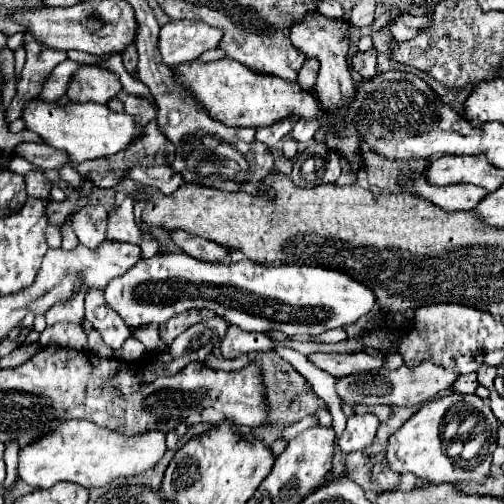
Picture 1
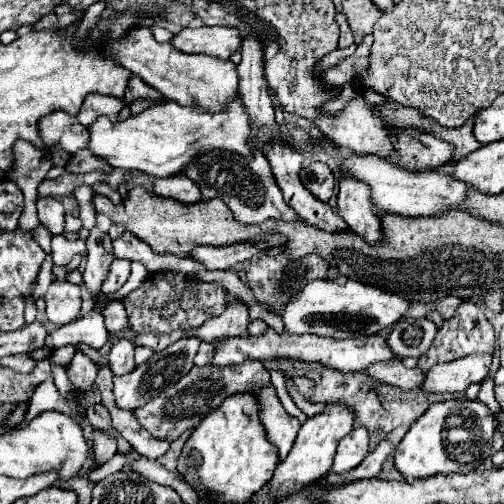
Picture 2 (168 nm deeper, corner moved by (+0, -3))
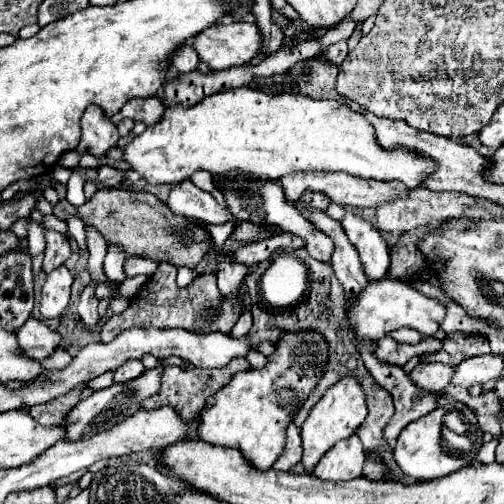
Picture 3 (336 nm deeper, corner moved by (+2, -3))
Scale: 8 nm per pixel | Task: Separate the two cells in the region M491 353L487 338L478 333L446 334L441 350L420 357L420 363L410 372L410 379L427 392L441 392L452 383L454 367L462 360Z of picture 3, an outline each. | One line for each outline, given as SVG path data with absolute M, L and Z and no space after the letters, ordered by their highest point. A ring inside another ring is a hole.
M453 332L446 334L446 338L442 341L441 350L420 357L420 361L434 361L455 367L462 360L489 353L491 353L491 347L487 338L478 333Z
M420 361L413 372L410 372L410 379L427 392L441 392L452 383L454 366L434 361Z

